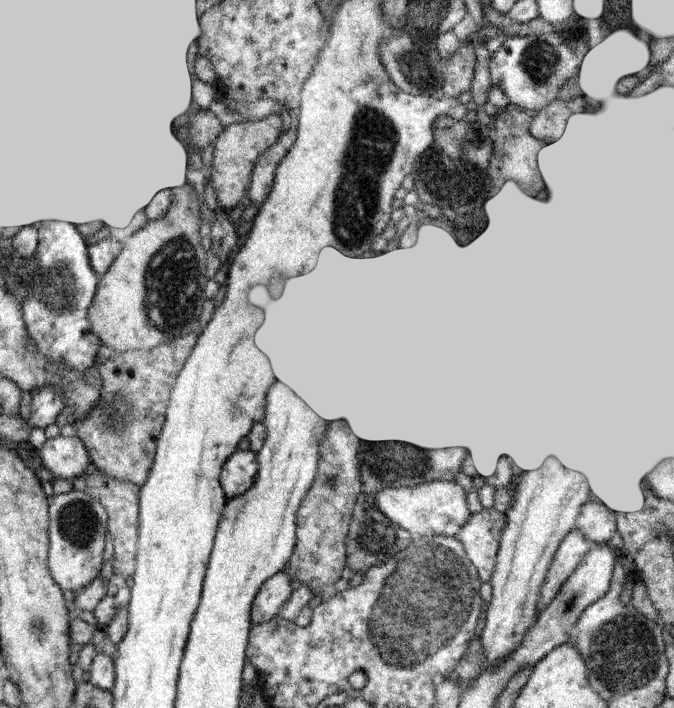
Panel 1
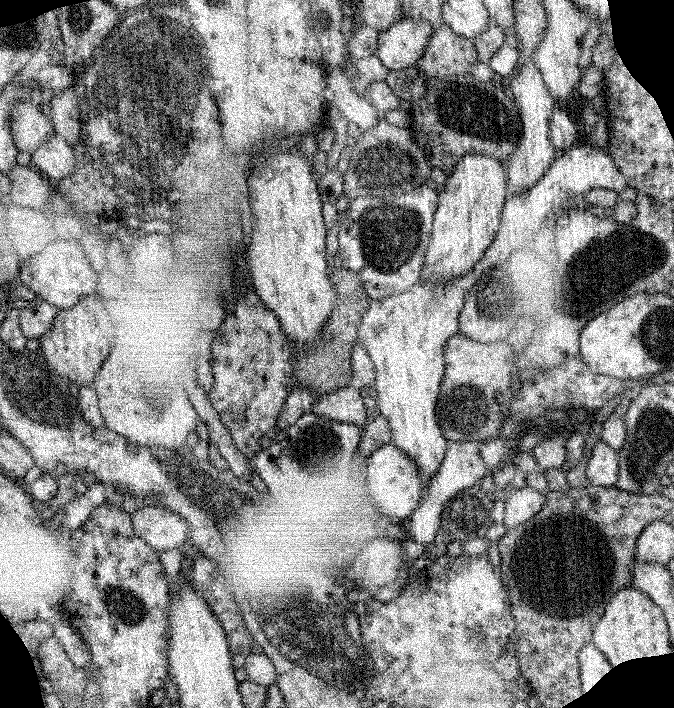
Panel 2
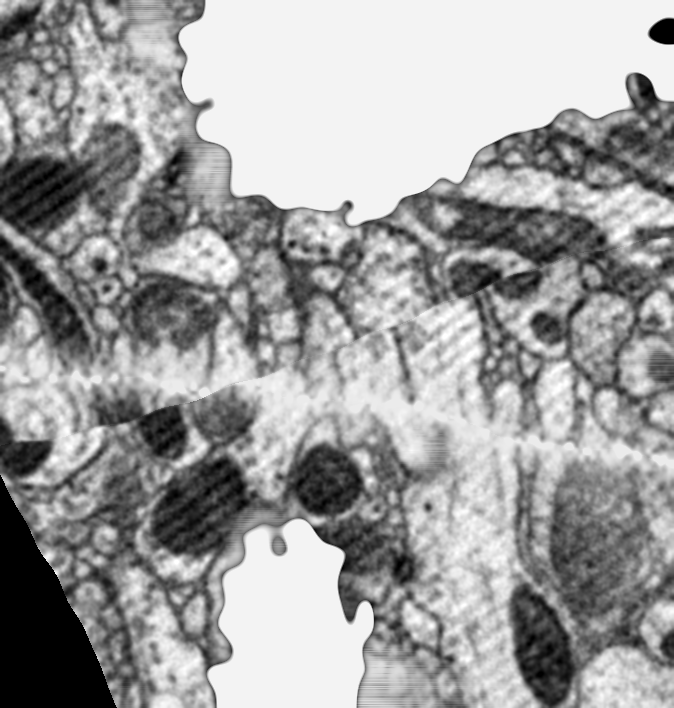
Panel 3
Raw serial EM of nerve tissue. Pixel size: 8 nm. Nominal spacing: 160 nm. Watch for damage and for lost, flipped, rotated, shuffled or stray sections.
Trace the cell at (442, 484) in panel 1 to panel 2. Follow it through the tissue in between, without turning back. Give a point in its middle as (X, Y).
(396, 486)

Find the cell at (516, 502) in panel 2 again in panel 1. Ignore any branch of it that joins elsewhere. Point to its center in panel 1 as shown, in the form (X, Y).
(480, 536)

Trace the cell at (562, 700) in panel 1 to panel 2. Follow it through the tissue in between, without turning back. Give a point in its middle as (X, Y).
(633, 636)

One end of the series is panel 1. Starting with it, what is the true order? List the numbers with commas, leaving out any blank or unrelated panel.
1, 3, 2

